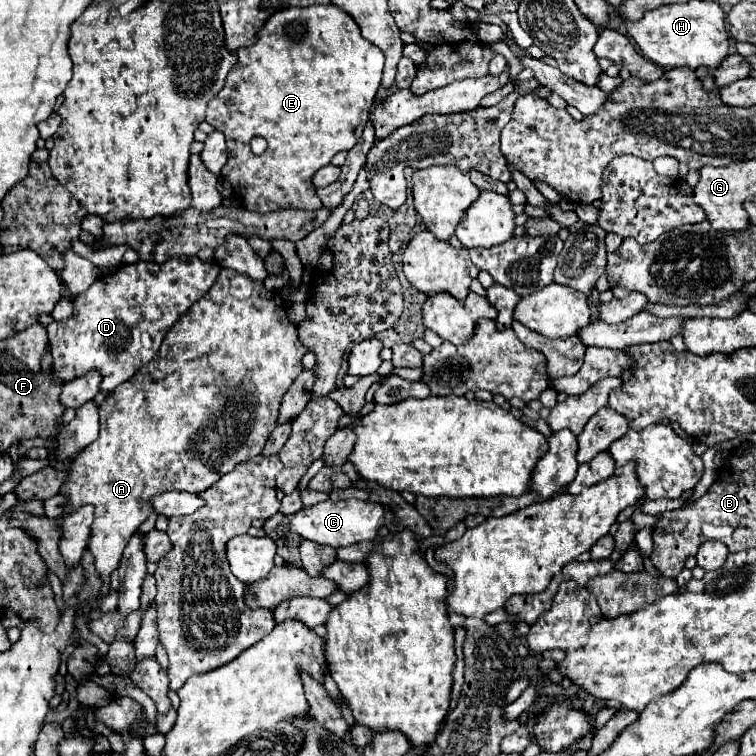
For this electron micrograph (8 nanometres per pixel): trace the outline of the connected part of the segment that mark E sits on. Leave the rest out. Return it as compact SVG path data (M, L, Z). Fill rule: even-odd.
M309 5L309 7L289 7L289 9L283 9L283 11L277 11L273 13L267 23L257 31L257 43L247 47L247 49L241 49L237 51L237 65L233 67L233 71L229 71L227 79L225 79L225 87L217 93L217 97L213 97L207 105L207 117L205 121L209 125L213 125L217 131L221 131L227 139L227 149L229 149L229 159L221 171L221 177L225 181L229 181L233 185L233 191L243 199L243 205L249 209L249 211L257 211L257 213L269 213L269 211L279 211L279 209L285 209L285 207L301 207L301 209L317 209L321 207L321 201L317 199L315 195L315 189L313 189L313 183L311 183L311 177L317 169L329 165L331 157L343 149L351 149L365 125L367 125L367 119L369 119L369 111L371 111L371 105L373 105L373 99L375 99L375 93L381 85L381 75L383 75L383 61L385 61L385 55L381 49L377 49L373 43L369 43L367 39L361 37L359 33L359 27L357 23L339 7L335 5ZM253 137L265 137L269 147L263 155L253 155L251 153L251 147L249 147L249 141Z

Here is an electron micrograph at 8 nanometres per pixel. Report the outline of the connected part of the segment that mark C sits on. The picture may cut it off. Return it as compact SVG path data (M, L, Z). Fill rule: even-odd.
M347 499L347 501L323 501L311 507L301 507L291 519L289 519L289 531L321 543L321 545L329 545L333 549L339 547L349 547L355 545L359 541L371 541L377 537L379 527L383 525L383 507L371 501L359 501L359 499Z

